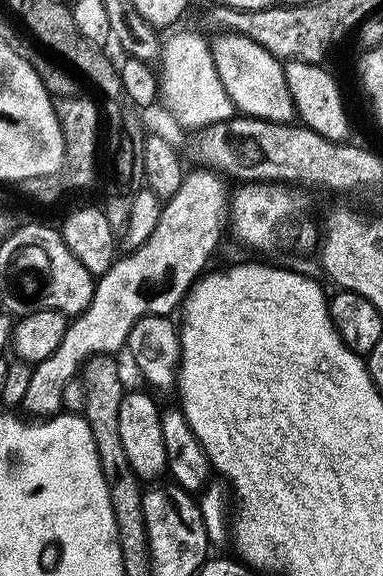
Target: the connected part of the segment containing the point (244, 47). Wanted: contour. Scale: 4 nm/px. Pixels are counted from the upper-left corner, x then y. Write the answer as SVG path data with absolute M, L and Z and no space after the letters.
M220 34L220 37L210 44L210 56L212 52L211 67L218 70L218 78L222 78L222 86L226 86L226 94L230 94L232 99L231 107L237 108L237 113L250 117L252 120L265 120L271 124L291 124L297 123L298 117L294 98L290 94L290 86L286 86L285 65L274 58L262 46L256 42L250 42L250 38L235 34Z

